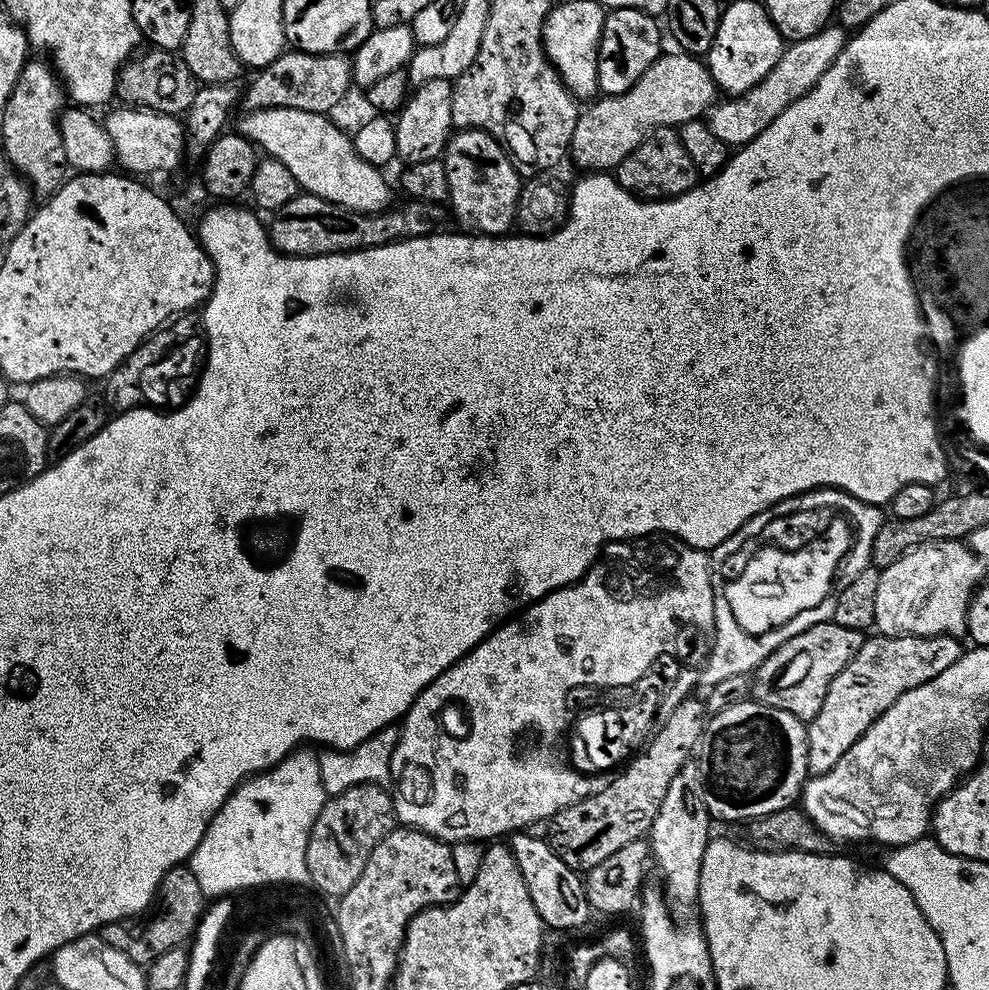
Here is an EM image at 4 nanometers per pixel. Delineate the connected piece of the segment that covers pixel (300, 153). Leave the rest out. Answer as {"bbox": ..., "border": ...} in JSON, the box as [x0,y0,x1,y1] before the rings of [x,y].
{"bbox":[238,108,392,212],"border":[[[263,108],[257,112],[249,112],[241,115],[241,117],[240,125],[238,125],[240,135],[245,136],[246,139],[252,141],[252,143],[256,145],[257,149],[264,151],[265,148],[265,150],[268,151],[265,153],[267,153],[271,159],[282,162],[282,166],[286,166],[286,170],[290,170],[290,174],[294,174],[294,178],[300,183],[301,189],[303,189],[307,195],[317,196],[323,200],[329,200],[332,204],[337,204],[340,208],[348,208],[351,212],[382,212],[389,207],[390,201],[388,201],[388,199],[391,198],[392,192],[388,189],[387,182],[384,181],[383,175],[385,173],[381,171],[381,169],[375,168],[375,166],[373,166],[370,162],[366,162],[362,158],[358,158],[358,154],[352,145],[351,135],[349,135],[347,131],[344,133],[334,121],[328,120],[332,118],[329,118],[325,115],[325,113],[294,110],[293,108]]]}

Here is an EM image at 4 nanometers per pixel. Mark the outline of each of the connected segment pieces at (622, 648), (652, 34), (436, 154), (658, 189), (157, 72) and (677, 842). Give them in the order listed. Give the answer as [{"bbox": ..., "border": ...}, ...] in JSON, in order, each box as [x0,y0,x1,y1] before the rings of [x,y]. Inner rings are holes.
[{"bbox":[390,538,716,842],"border":[[[641,538],[605,544],[596,563],[582,579],[548,593],[535,604],[529,604],[523,612],[505,620],[481,644],[474,645],[464,659],[456,661],[445,672],[438,674],[438,678],[434,678],[430,686],[420,691],[418,698],[402,717],[402,723],[398,728],[398,745],[393,750],[390,762],[390,791],[396,807],[397,821],[401,825],[416,828],[445,842],[488,842],[493,838],[504,838],[517,830],[527,829],[532,826],[528,824],[534,823],[535,820],[547,821],[566,806],[590,794],[598,794],[598,790],[604,787],[594,780],[594,760],[582,736],[582,712],[589,707],[588,695],[591,694],[592,688],[600,696],[606,695],[607,692],[616,692],[619,688],[632,688],[652,667],[663,665],[660,650],[666,644],[666,638],[672,638],[676,624],[682,620],[696,622],[704,628],[708,628],[710,622],[716,622],[712,561],[705,549],[689,548],[682,541],[672,538]]]},{"bbox":[596,8,662,96],"border":[[[614,8],[605,15],[604,25],[602,26],[602,34],[600,35],[600,45],[596,51],[596,65],[598,66],[598,82],[600,83],[599,91],[605,96],[613,96],[614,94],[622,94],[626,90],[630,90],[630,86],[634,86],[634,82],[638,82],[638,78],[642,78],[642,74],[646,74],[646,70],[650,70],[650,66],[662,54],[660,48],[660,32],[662,36],[662,28],[656,25],[657,17],[642,9],[638,8]]]},{"bbox":[395,78,454,165],"border":[[[434,78],[430,82],[422,82],[411,89],[404,101],[403,108],[395,117],[396,154],[405,165],[414,162],[430,162],[441,159],[448,137],[452,135],[452,115],[454,114],[453,81]]]},{"bbox":[614,128,698,200],"border":[[[659,128],[651,132],[644,141],[614,170],[614,178],[623,188],[641,200],[670,200],[689,192],[698,183],[698,173],[682,146],[676,128]]]},{"bbox":[115,48,198,116],"border":[[[163,48],[147,51],[133,55],[121,65],[117,74],[115,99],[124,106],[149,108],[171,116],[187,113],[198,87],[196,75],[192,73],[190,66],[186,66],[183,55],[175,51]]]},{"bbox":[650,759,714,905],"border":[[[690,759],[682,766],[682,770],[678,770],[678,774],[674,774],[666,789],[666,798],[662,798],[658,814],[654,814],[650,829],[650,856],[654,864],[660,867],[660,876],[664,879],[662,888],[669,901],[677,900],[680,904],[692,905],[697,903],[702,858],[710,839],[708,827],[711,824],[714,824],[714,820],[706,806],[706,786],[702,770],[695,759]]]}]

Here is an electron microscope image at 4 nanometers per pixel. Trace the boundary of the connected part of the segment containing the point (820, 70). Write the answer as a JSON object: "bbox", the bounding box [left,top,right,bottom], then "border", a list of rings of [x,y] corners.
{"bbox":[706,26,845,146],"border":[[[829,26],[810,38],[791,41],[785,47],[782,58],[774,62],[774,70],[770,70],[766,78],[762,78],[740,96],[724,98],[724,101],[721,99],[707,113],[706,119],[714,134],[718,134],[718,138],[722,138],[722,142],[729,146],[743,146],[758,138],[758,134],[762,134],[762,130],[766,130],[766,126],[770,126],[770,122],[774,122],[774,118],[778,118],[786,106],[807,94],[818,78],[830,70],[845,43],[845,29],[839,26]]]}

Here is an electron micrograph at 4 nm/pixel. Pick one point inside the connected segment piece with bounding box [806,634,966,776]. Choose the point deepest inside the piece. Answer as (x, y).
(887, 666)

